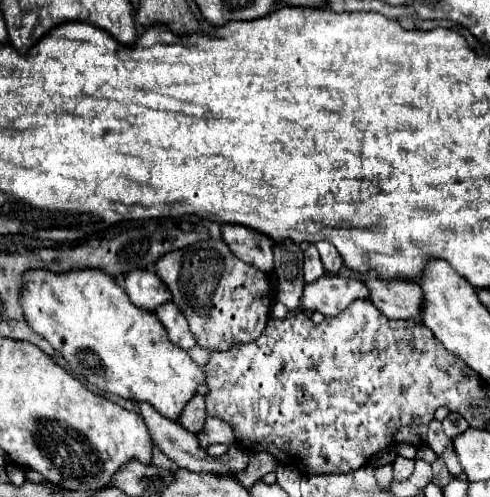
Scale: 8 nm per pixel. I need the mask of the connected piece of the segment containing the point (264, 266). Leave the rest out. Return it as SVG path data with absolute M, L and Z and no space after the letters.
M222 225L222 237L238 259L252 263L264 273L270 273L274 269L274 243L268 239L268 235L260 235L258 231L240 225Z

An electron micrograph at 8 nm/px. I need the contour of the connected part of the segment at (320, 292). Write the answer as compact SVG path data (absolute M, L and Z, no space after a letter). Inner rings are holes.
M324 275L304 287L302 307L320 311L324 317L336 317L356 299L370 299L370 291L360 279Z

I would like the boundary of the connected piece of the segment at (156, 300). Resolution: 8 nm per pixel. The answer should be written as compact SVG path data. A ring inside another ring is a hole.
M136 269L132 275L124 277L124 289L130 301L146 311L154 311L160 305L172 301L172 293L162 283L162 279L146 269Z

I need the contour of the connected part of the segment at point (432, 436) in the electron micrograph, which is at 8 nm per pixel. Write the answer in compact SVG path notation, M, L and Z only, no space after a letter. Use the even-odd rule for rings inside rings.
M434 419L428 427L428 445L432 447L432 451L446 463L446 469L450 475L454 477L460 477L464 473L464 469L460 467L460 461L454 453L454 443L452 443L452 437L448 437L444 431L442 431L442 423L438 419Z

